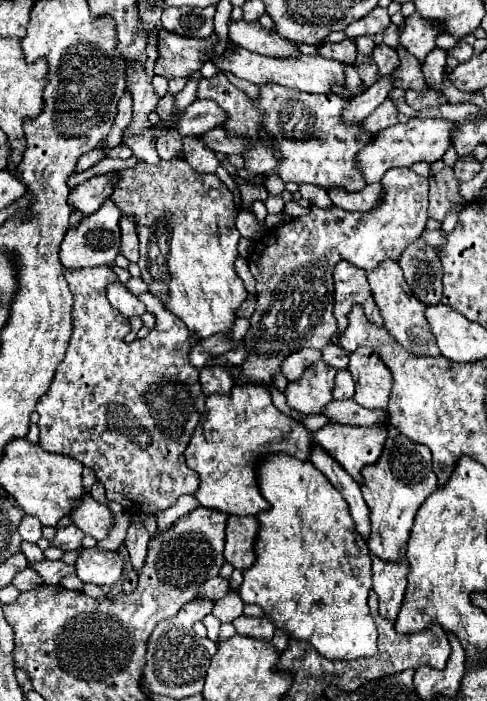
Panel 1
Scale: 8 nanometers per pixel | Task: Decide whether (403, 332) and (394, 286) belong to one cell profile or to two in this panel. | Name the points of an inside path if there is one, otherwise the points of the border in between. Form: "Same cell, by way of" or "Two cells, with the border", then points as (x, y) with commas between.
Same cell, by way of (403, 325), (393, 308)

